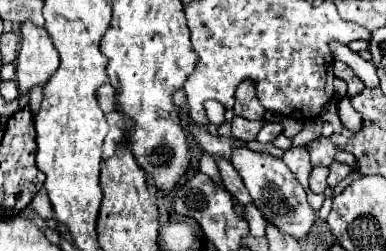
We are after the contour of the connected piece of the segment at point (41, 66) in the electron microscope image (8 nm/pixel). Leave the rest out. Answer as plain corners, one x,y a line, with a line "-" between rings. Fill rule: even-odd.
26,21
20,25
20,33
22,47
16,59
16,81
20,95
24,95
32,87
44,87
48,83
48,79
56,73
56,67
60,67
60,57
44,27
36,27
34,23

